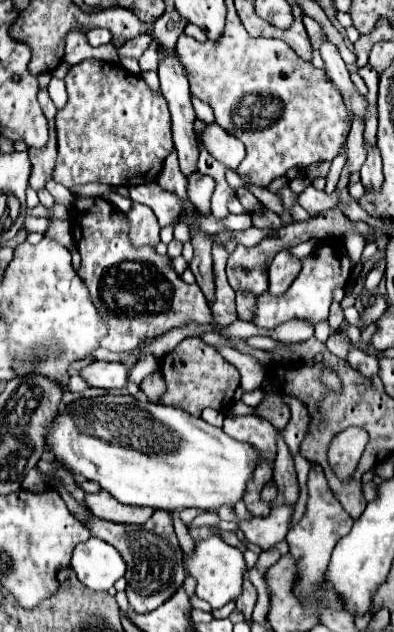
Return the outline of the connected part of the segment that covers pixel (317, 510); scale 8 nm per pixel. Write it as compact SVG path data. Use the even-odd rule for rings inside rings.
M312 464L310 476L308 476L306 514L286 536L290 554L294 556L298 570L300 570L300 578L302 578L302 582L296 586L296 596L300 600L306 598L312 584L322 580L322 576L326 574L326 568L330 564L330 554L332 554L336 542L352 530L352 524L354 524L354 520L348 516L348 512L342 508L342 504L334 498L332 490L328 488L322 468L318 464Z

